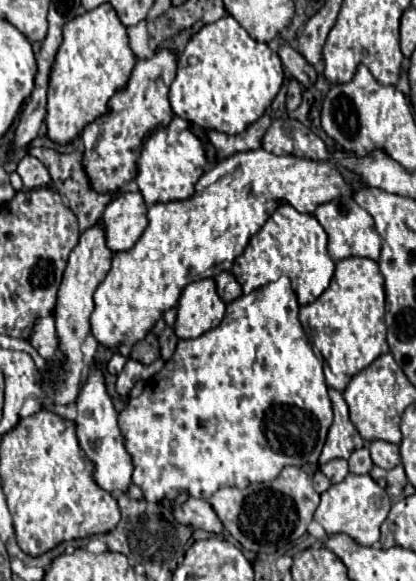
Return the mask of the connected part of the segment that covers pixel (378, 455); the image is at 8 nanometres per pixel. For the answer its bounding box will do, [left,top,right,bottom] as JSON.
[367,441,399,469]

